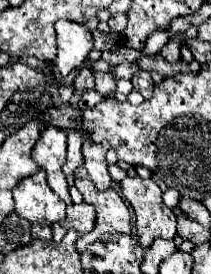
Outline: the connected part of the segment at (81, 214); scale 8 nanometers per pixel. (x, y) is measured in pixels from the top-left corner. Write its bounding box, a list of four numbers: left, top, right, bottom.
[66,203,96,233]

